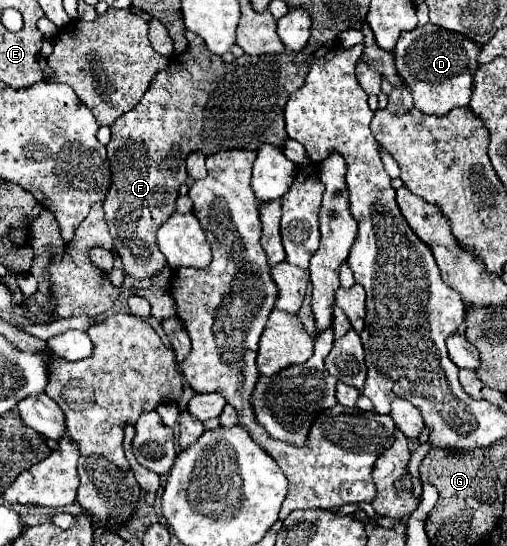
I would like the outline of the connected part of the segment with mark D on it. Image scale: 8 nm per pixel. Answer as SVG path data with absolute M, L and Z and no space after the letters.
M425 24L425 26L417 26L417 30L401 34L397 48L395 48L395 66L397 66L397 74L411 90L415 106L425 114L443 116L457 106L469 106L471 92L473 92L473 76L479 66L477 64L479 52L481 52L481 48L477 44L473 44L469 38L465 38L463 34L449 32L435 24Z

